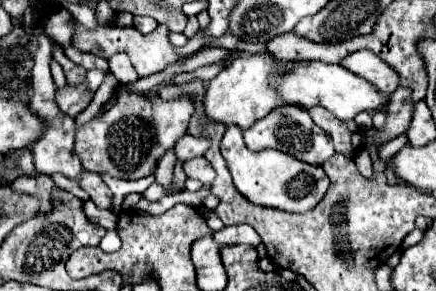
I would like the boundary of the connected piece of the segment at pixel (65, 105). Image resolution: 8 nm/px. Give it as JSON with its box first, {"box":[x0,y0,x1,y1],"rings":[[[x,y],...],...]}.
{"box":[57,83,93,117],"rings":[[[81,83],[77,87],[67,85],[57,91],[57,105],[69,117],[75,117],[77,113],[81,113],[91,103],[91,99],[93,99],[93,93],[87,91],[85,83]]]}

